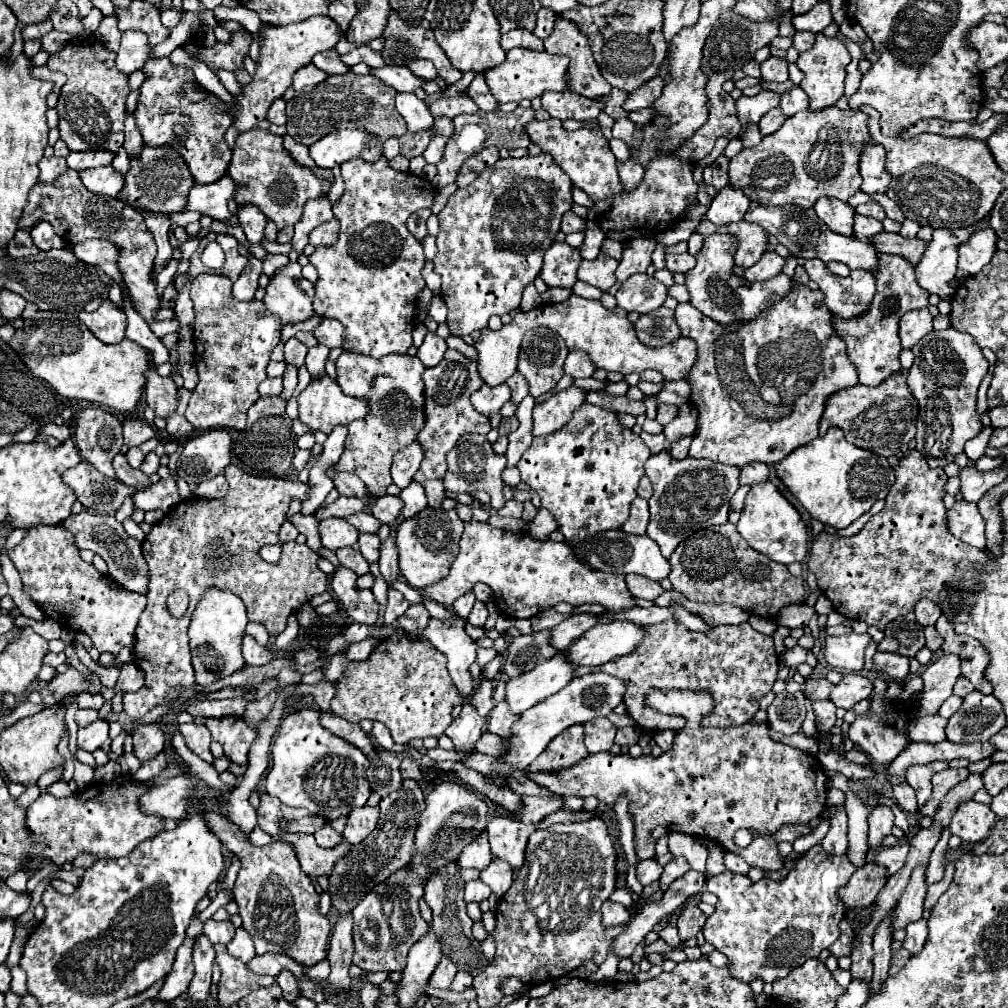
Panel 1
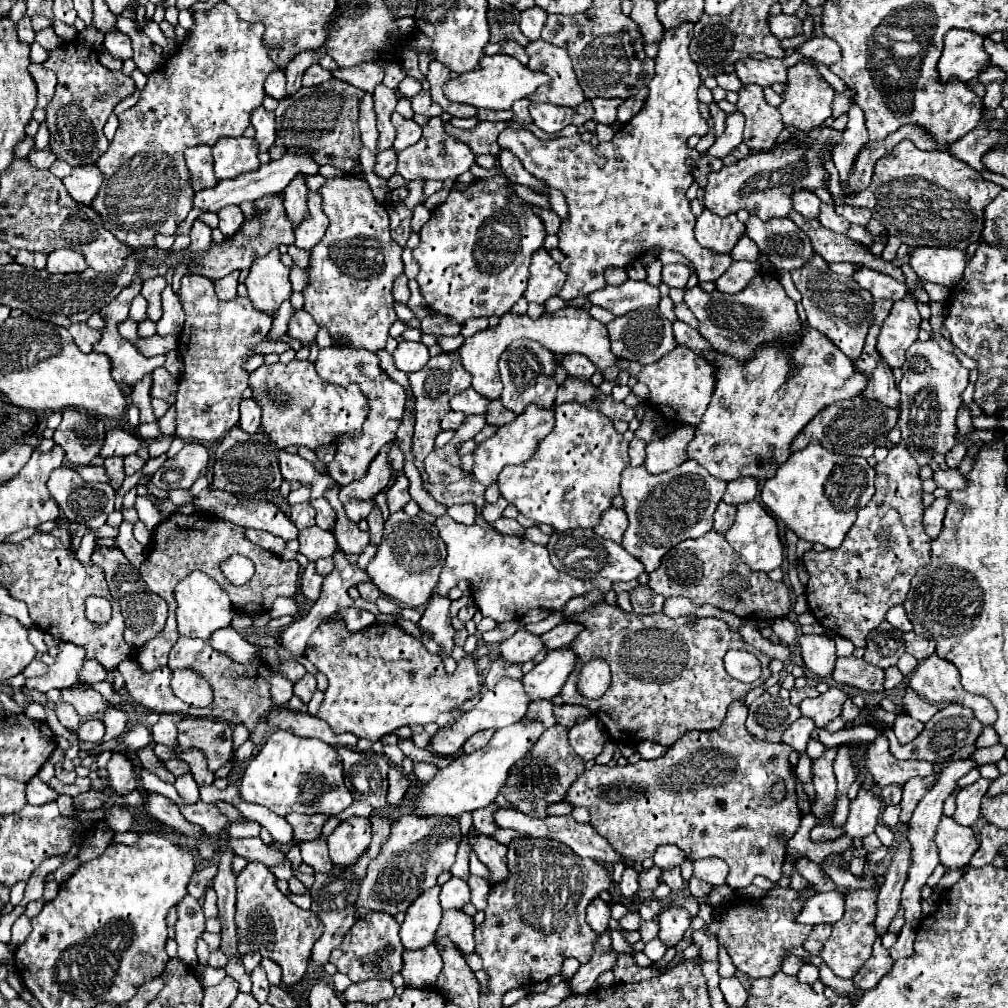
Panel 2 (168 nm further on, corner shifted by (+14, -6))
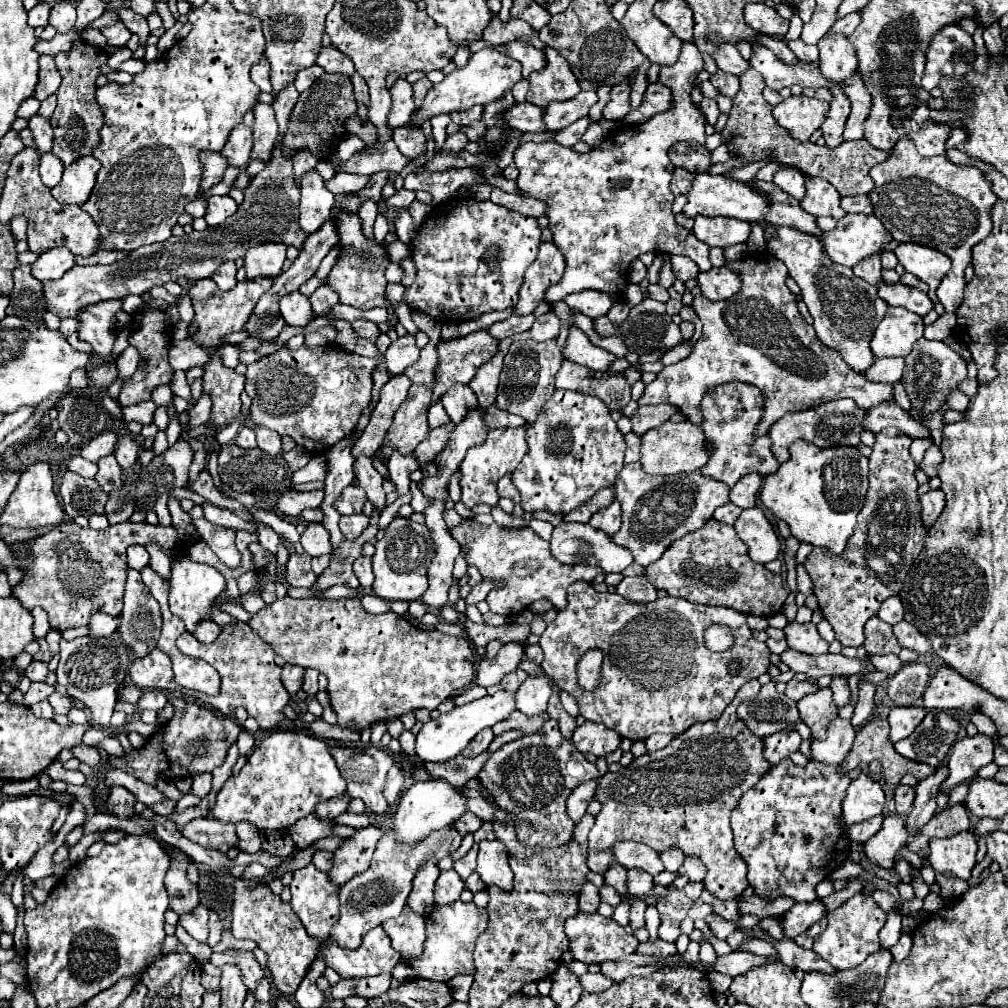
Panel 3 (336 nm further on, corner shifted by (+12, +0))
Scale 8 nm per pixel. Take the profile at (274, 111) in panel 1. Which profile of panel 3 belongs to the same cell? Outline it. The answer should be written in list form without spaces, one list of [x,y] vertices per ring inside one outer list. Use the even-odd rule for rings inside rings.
[[[256,103],[254,105],[254,115],[256,121],[252,125],[252,133],[254,133],[254,147],[252,147],[252,159],[260,159],[260,161],[268,161],[270,159],[270,151],[274,147],[274,141],[278,137],[278,125],[276,125],[276,117],[274,117],[274,109],[272,105],[264,105],[264,103]]]

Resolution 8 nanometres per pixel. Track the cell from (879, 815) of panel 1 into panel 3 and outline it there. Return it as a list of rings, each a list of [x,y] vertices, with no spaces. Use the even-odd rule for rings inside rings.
[[[860,773],[846,789],[846,797],[842,801],[842,815],[846,825],[860,823],[874,815],[880,815],[884,809],[884,801],[886,797],[880,783]]]

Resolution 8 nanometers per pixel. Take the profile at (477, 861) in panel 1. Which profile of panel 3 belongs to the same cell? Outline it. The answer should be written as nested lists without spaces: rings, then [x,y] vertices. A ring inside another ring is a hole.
[[[474,845],[464,859],[454,863],[454,871],[462,877],[462,881],[466,881],[476,871],[476,855],[478,855],[478,845]]]

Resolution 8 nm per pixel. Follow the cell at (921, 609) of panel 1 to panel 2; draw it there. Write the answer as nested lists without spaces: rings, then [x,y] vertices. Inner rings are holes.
[[[902,605],[892,607],[888,611],[888,615],[886,615],[886,621],[890,621],[890,625],[896,627],[896,629],[900,629],[900,631],[910,631],[912,629],[912,623],[910,623],[910,619],[906,615],[906,609]]]

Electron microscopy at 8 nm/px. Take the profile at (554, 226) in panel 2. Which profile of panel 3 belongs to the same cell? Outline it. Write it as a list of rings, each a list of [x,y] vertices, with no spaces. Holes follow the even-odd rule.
[[[492,187],[492,195],[490,195],[490,201],[496,203],[496,205],[502,205],[506,209],[512,209],[512,211],[518,211],[522,215],[530,215],[530,217],[538,217],[538,215],[544,215],[546,211],[546,203],[538,201],[538,199],[530,199],[530,197],[518,197],[518,195],[510,195],[510,193],[504,193],[502,189],[498,187]]]

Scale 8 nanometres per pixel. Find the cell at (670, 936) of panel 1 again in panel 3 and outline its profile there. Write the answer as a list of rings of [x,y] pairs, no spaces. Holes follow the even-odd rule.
[[[632,899],[630,901],[630,927],[632,929],[640,929],[644,927],[644,911],[646,911],[646,903],[642,899]]]

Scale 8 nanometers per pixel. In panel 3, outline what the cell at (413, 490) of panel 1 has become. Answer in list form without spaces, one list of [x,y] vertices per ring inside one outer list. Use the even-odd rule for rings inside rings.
[[[392,453],[392,457],[388,459],[388,473],[390,473],[390,481],[396,485],[396,493],[404,495],[410,491],[410,473],[416,471],[420,465],[416,463],[416,457],[410,453],[408,457],[400,455],[400,453]]]

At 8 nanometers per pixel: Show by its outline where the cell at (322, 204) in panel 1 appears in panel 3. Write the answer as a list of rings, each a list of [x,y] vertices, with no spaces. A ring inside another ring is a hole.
[[[298,149],[294,155],[294,177],[296,181],[300,181],[300,177],[308,171],[314,169],[314,165],[318,163],[318,157],[312,157],[312,153],[308,153],[308,149]]]

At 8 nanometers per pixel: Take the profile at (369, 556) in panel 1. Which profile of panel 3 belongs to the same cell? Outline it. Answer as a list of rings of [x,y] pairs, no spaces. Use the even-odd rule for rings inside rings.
[[[366,515],[340,517],[340,531],[346,539],[356,539],[366,527],[368,527],[368,517]]]

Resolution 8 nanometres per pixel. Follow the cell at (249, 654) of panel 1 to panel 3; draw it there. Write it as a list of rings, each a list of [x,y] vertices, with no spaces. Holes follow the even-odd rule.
[[[208,619],[208,621],[202,621],[192,635],[194,635],[200,643],[212,643],[212,641],[220,635],[220,625],[212,623],[210,619]]]

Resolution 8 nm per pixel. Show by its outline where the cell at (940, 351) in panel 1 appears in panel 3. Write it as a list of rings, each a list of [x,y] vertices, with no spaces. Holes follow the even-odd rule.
[[[918,339],[912,353],[906,357],[906,369],[902,375],[902,385],[912,401],[912,411],[910,415],[924,425],[924,419],[928,413],[934,413],[940,409],[944,403],[946,395],[958,387],[960,381],[966,379],[966,361],[950,349],[942,341],[928,341],[928,339]]]

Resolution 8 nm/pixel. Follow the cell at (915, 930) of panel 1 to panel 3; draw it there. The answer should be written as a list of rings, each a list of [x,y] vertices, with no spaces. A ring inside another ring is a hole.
[[[902,935],[900,941],[898,941],[894,947],[890,947],[888,951],[892,953],[892,959],[894,959],[894,961],[902,961],[904,957],[908,957],[910,947],[912,947],[912,939],[910,939],[908,935]]]

